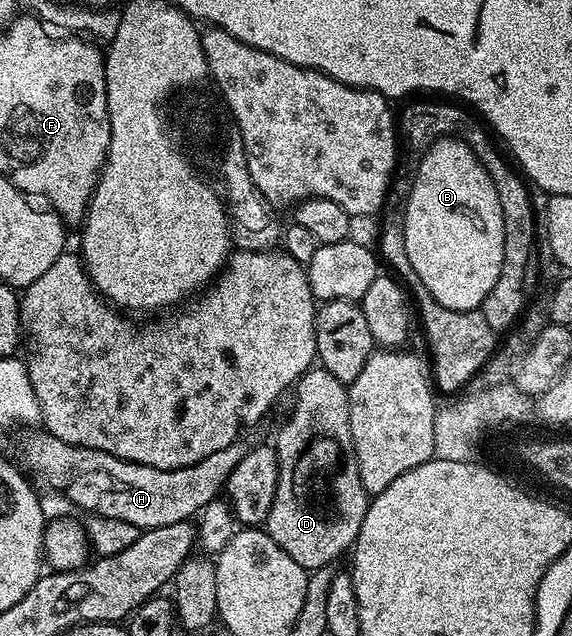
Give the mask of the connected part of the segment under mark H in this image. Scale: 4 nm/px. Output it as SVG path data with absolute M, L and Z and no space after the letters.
M46 431L38 432L23 441L22 464L25 469L27 464L26 472L32 478L40 477L48 490L63 494L76 510L84 509L84 514L121 519L133 523L140 531L190 521L202 513L211 500L224 492L233 467L241 463L245 452L244 446L236 443L213 451L201 463L180 469L158 469L117 459L105 451L70 445Z

